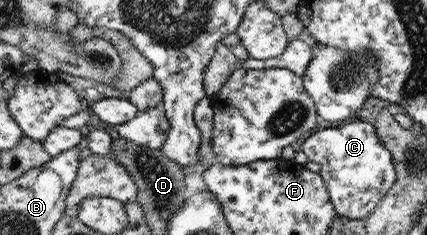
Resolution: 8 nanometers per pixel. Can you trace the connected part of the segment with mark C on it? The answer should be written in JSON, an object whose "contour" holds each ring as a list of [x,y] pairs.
{"contour":[[[360,119],[318,130],[304,141],[302,152],[321,165],[319,174],[326,181],[336,214],[344,219],[368,218],[397,178],[392,154],[378,138],[376,127]]]}

